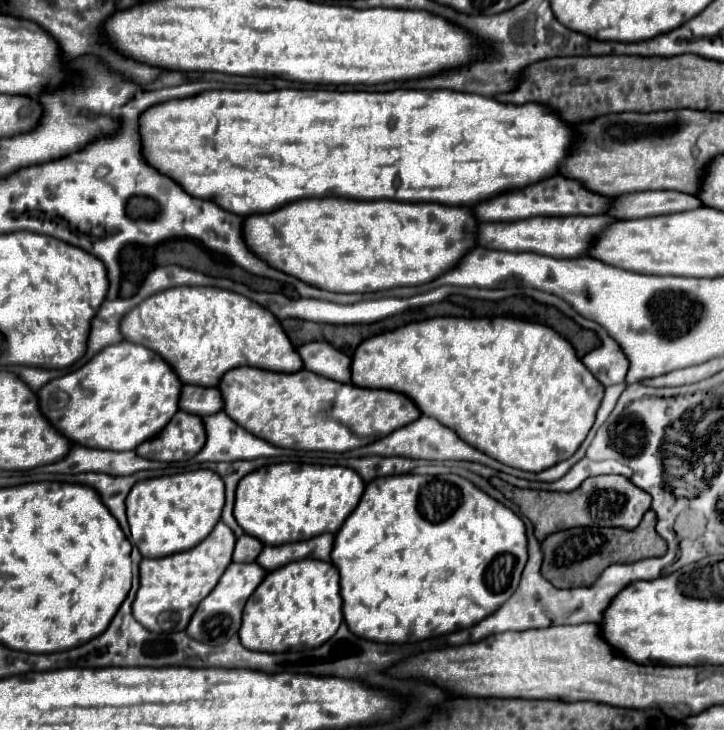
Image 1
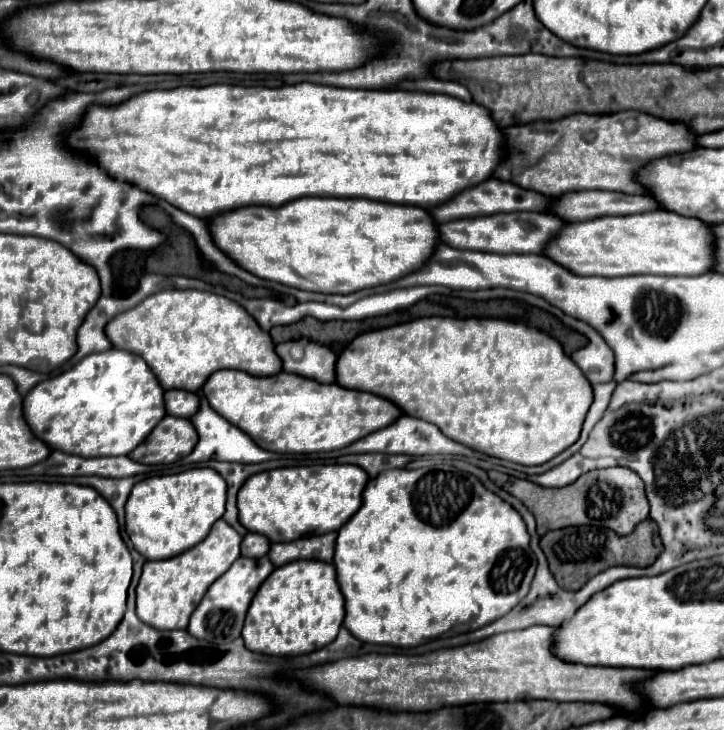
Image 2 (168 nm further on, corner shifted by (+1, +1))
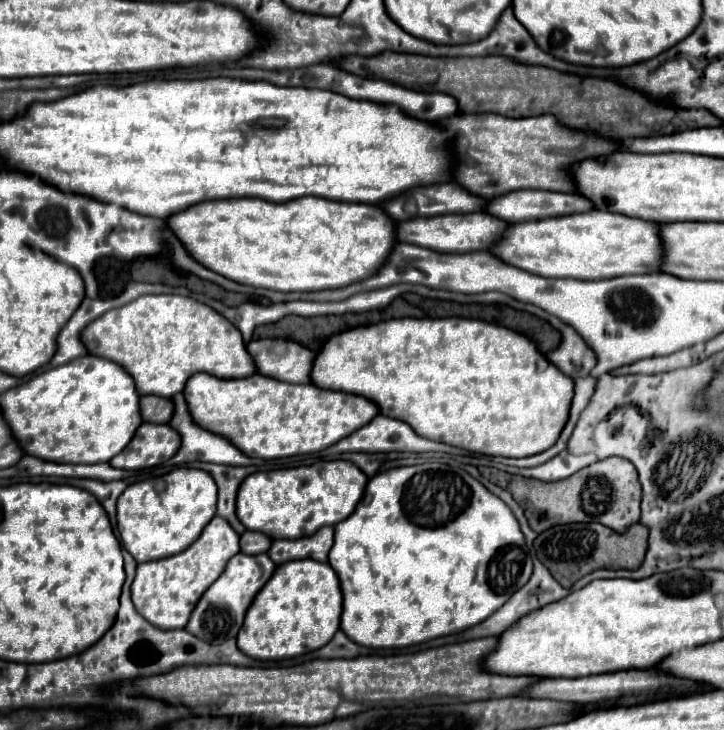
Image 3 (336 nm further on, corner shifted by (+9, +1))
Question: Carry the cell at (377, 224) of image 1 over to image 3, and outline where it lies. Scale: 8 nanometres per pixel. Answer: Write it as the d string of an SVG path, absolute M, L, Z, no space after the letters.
M256 197L204 201L168 217L168 227L176 233L184 249L188 249L206 269L236 283L272 291L322 291L368 279L382 267L396 243L394 219L380 207L338 203L322 197L300 197L288 203L270 203Z

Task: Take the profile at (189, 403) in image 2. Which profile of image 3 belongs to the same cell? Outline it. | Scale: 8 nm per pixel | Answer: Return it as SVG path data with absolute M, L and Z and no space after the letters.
M146 395L140 397L140 415L142 421L152 421L152 423L168 423L172 417L174 409L172 409L172 401L164 399L164 397L154 397L154 395Z

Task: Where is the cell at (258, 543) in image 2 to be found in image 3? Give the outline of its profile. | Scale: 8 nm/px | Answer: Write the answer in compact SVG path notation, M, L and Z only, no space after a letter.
M244 531L244 535L240 537L240 549L246 555L266 553L270 543L272 543L272 539L268 539L268 535L258 533L258 531Z

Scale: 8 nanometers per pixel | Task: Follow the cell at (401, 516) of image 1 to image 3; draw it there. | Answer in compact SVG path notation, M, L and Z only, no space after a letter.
M422 463L422 465L414 465L414 467L398 467L398 469L390 469L386 473L378 473L376 477L372 477L368 481L364 497L358 503L356 511L348 519L340 521L334 527L334 531L336 531L334 547L330 551L328 563L336 571L336 575L340 579L342 595L344 595L344 611L342 611L340 629L354 643L364 645L364 647L374 647L374 649L408 647L408 645L418 645L418 643L424 643L424 641L430 641L430 639L436 639L442 635L460 633L468 627L474 627L476 623L482 623L494 611L498 611L514 595L514 591L518 591L520 587L524 587L528 583L528 579L532 575L532 559L528 557L528 549L524 545L524 535L520 531L516 517L506 507L506 503L502 499L498 499L496 495L492 495L482 483L478 483L466 471L448 467L444 463Z

